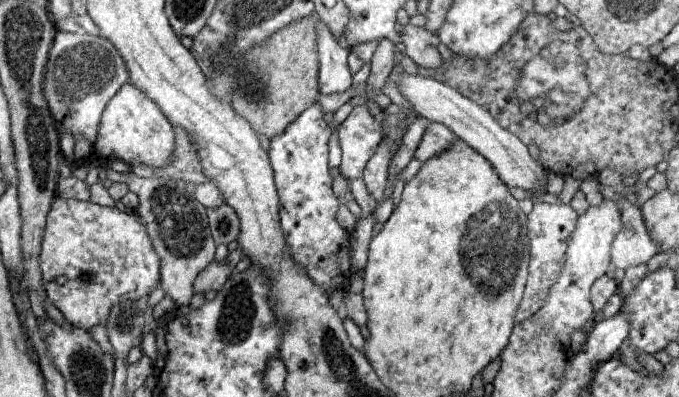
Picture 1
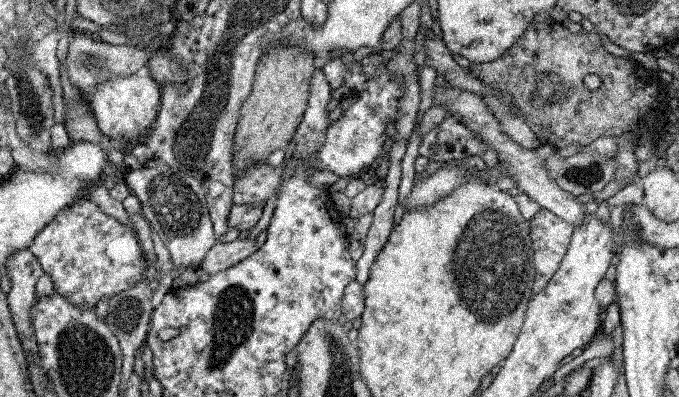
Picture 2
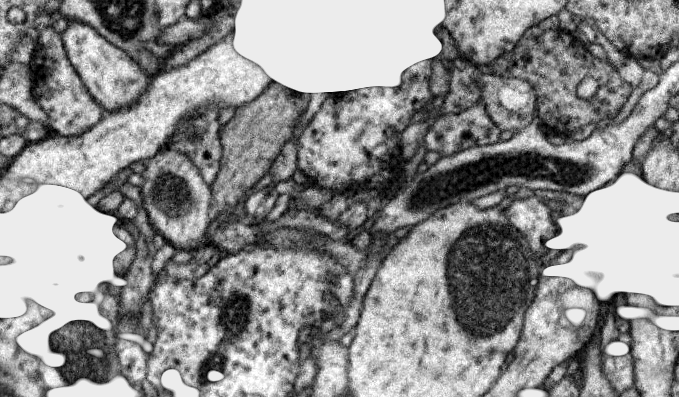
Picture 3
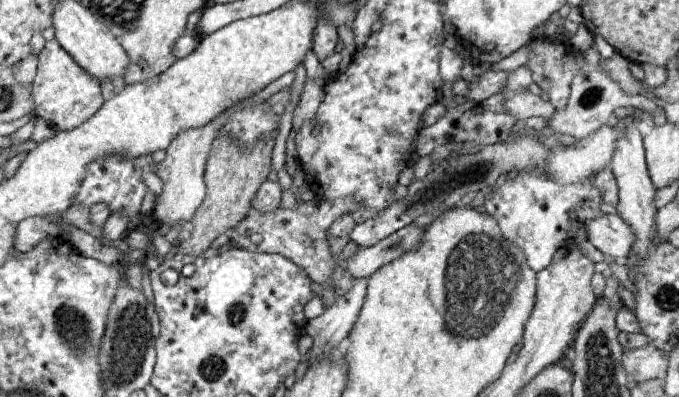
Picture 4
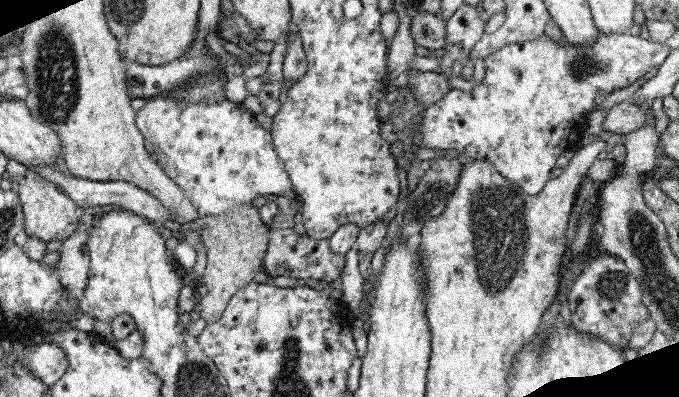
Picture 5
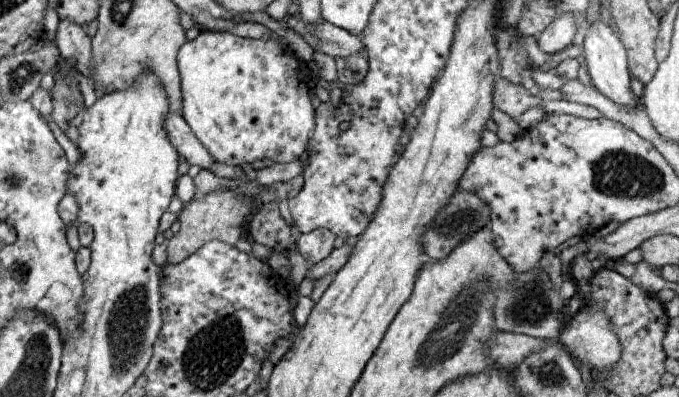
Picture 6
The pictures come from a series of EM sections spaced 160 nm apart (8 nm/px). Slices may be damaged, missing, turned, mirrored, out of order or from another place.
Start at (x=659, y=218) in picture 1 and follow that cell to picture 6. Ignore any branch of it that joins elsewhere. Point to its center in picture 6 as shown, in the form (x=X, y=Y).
(x=666, y=101)

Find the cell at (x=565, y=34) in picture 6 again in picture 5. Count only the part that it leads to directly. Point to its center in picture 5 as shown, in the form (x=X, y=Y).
(x=453, y=0)

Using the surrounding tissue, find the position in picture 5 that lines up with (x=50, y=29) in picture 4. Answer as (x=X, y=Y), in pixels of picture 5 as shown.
(x=6, y=160)

